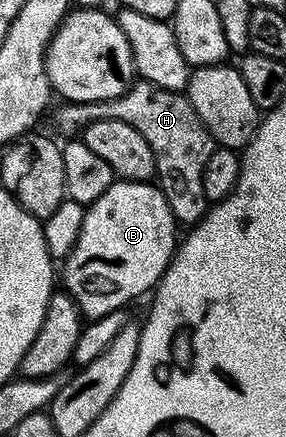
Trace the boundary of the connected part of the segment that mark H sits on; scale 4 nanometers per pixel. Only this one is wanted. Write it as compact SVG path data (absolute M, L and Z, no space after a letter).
M137 79L132 87L118 94L118 98L85 104L64 102L61 105L56 112L56 124L68 138L83 133L85 126L96 120L117 120L126 122L126 126L134 126L134 130L150 142L150 150L154 150L158 187L177 225L191 226L203 218L210 207L203 190L203 170L218 145L210 130L202 126L202 118L194 114L194 106L190 106L184 92L171 92L162 86L154 86L149 80Z

